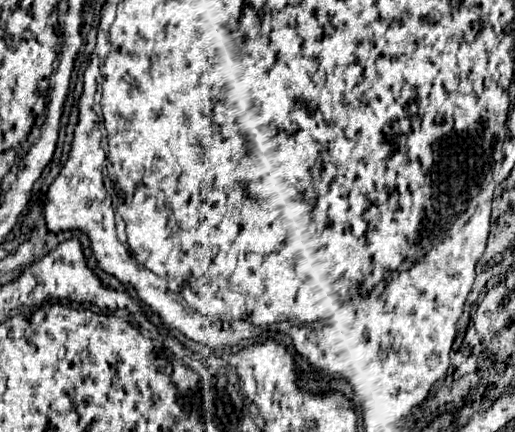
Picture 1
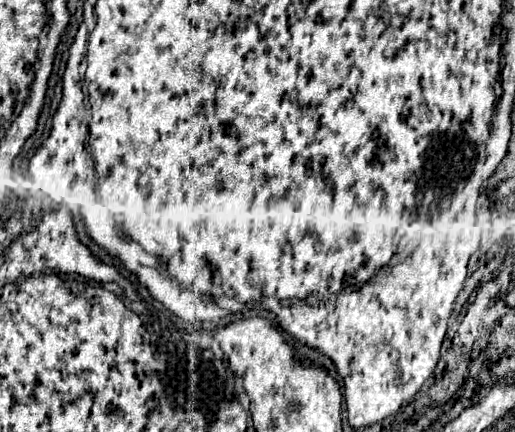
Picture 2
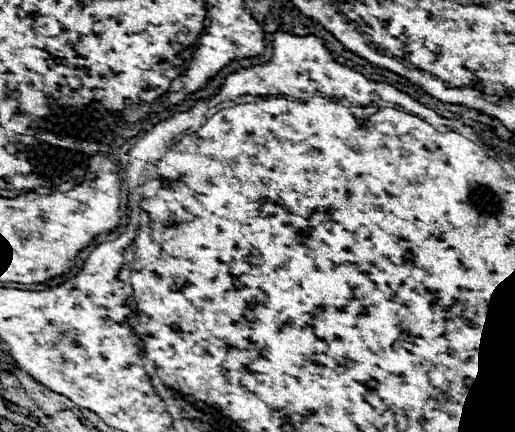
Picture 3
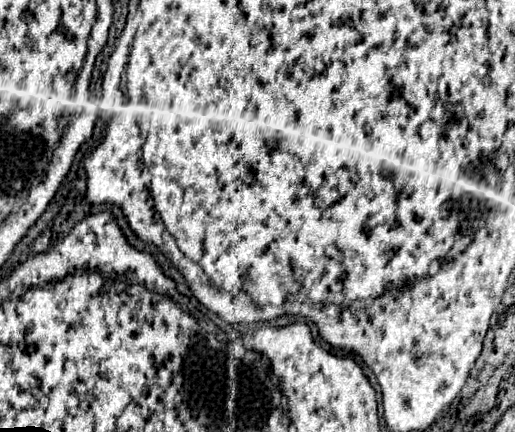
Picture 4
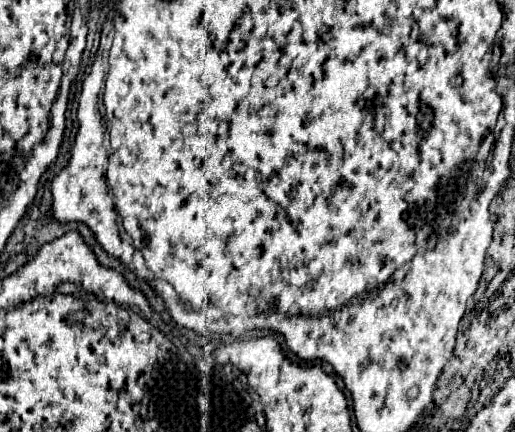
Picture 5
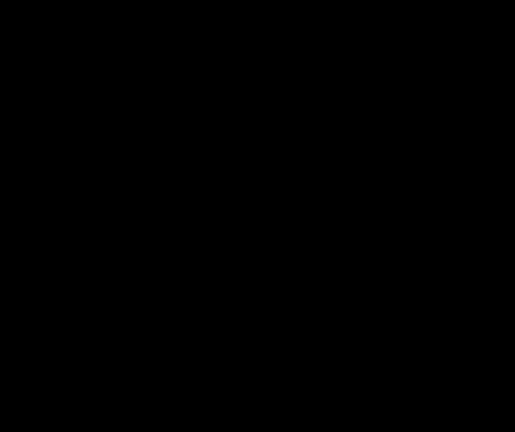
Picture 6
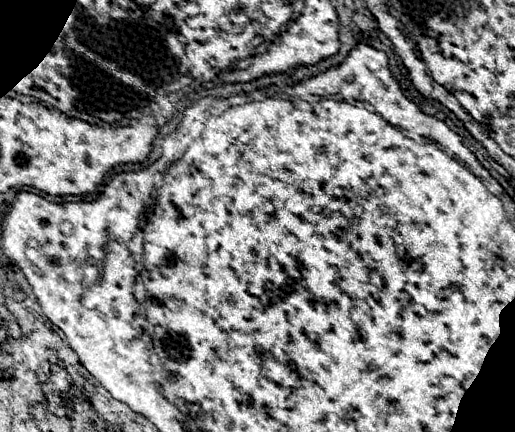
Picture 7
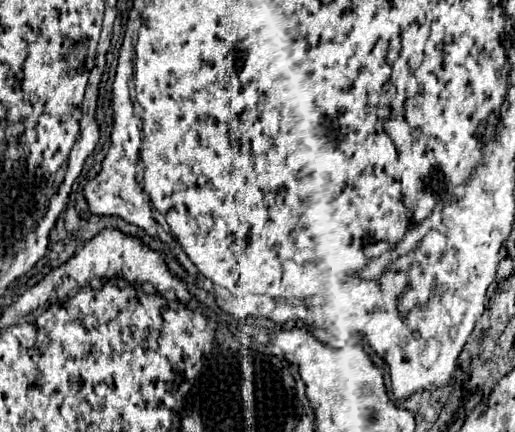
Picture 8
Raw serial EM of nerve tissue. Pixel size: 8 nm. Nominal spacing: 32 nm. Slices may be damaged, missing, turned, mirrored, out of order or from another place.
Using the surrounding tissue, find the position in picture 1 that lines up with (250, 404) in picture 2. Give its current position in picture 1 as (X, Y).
(266, 427)

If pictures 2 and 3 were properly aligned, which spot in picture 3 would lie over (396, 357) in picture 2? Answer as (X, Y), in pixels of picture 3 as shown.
(54, 347)

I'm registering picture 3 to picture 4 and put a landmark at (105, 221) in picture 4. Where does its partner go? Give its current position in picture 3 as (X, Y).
(253, 48)

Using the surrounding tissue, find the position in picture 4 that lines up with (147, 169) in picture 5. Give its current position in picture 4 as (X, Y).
(184, 152)

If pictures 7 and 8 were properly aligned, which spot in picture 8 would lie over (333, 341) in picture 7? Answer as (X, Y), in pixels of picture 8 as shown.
(347, 54)

